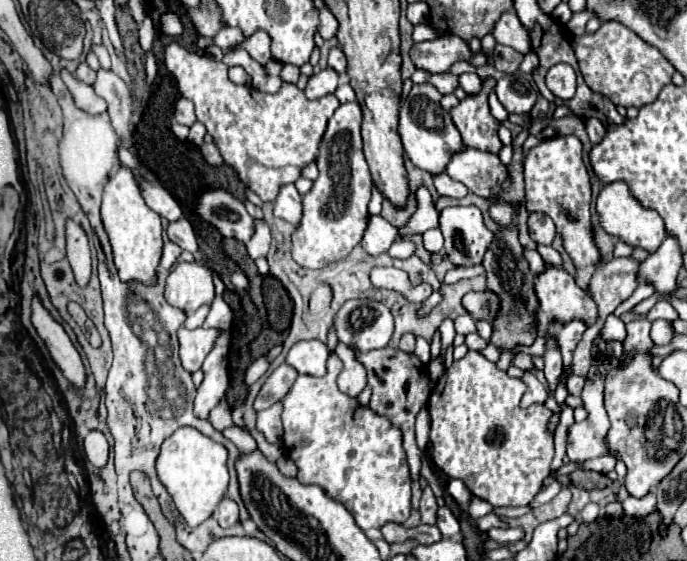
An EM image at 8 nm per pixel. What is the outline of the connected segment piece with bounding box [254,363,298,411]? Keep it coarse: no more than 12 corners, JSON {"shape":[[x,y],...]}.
{"shape":[[286,363],[262,385],[254,409],[282,401],[298,377]]}

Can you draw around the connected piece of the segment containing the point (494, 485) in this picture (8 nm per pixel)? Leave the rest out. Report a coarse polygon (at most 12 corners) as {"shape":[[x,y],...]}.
{"shape":[[480,351],[428,399],[430,455],[494,507],[550,475],[544,403]]}

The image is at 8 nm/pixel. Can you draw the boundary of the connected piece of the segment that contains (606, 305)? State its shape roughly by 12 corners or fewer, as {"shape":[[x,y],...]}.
{"shape":[[632,257],[596,267],[588,291],[606,319],[638,287]]}

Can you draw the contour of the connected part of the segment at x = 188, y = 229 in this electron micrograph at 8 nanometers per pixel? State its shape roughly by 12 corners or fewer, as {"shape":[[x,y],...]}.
{"shape":[[186,219],[168,225],[168,237],[184,251],[196,253],[198,243]]}

